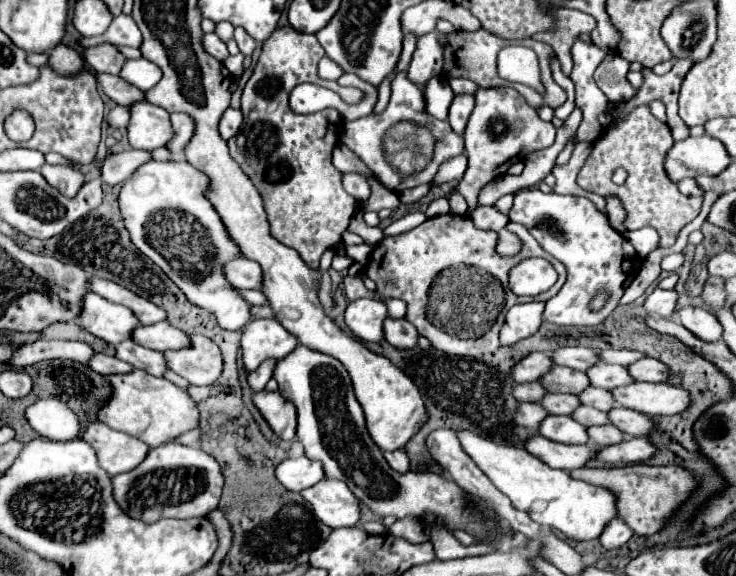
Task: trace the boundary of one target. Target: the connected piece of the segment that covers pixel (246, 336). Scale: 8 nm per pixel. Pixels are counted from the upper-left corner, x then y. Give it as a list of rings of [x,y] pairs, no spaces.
[[[253,320],[243,328],[241,350],[243,350],[243,366],[245,372],[251,374],[265,360],[283,360],[285,354],[293,352],[297,346],[297,338],[291,336],[277,320]]]

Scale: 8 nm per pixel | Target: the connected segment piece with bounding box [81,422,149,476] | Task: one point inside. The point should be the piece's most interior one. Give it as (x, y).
(117, 452)

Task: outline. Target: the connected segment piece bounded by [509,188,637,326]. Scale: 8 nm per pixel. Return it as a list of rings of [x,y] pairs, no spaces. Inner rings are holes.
[[[525,188],[515,194],[515,204],[509,210],[509,220],[523,224],[539,242],[539,246],[553,254],[553,258],[557,258],[567,268],[565,286],[555,298],[545,302],[545,322],[557,326],[597,326],[615,310],[619,298],[623,296],[623,282],[635,264],[637,252],[627,240],[623,240],[619,232],[615,232],[615,228],[611,228],[609,218],[597,210],[591,200],[559,196],[553,192],[545,194],[539,188]],[[599,288],[607,288],[611,298],[601,310],[601,316],[591,316],[587,304]]]

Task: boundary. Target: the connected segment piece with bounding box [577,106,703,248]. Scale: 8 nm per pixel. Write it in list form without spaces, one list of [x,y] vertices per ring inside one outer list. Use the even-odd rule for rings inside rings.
[[[637,106],[621,122],[611,124],[601,132],[601,136],[593,142],[593,150],[577,176],[577,184],[589,192],[595,192],[599,196],[615,194],[623,202],[629,214],[625,226],[629,230],[653,226],[661,236],[663,248],[675,244],[679,230],[699,214],[703,202],[701,198],[691,198],[681,194],[677,186],[667,178],[663,170],[663,158],[671,146],[673,146],[673,136],[667,124],[657,120],[649,112],[649,106]],[[619,166],[623,166],[629,172],[625,184],[621,186],[613,184],[611,180],[613,170]]]

